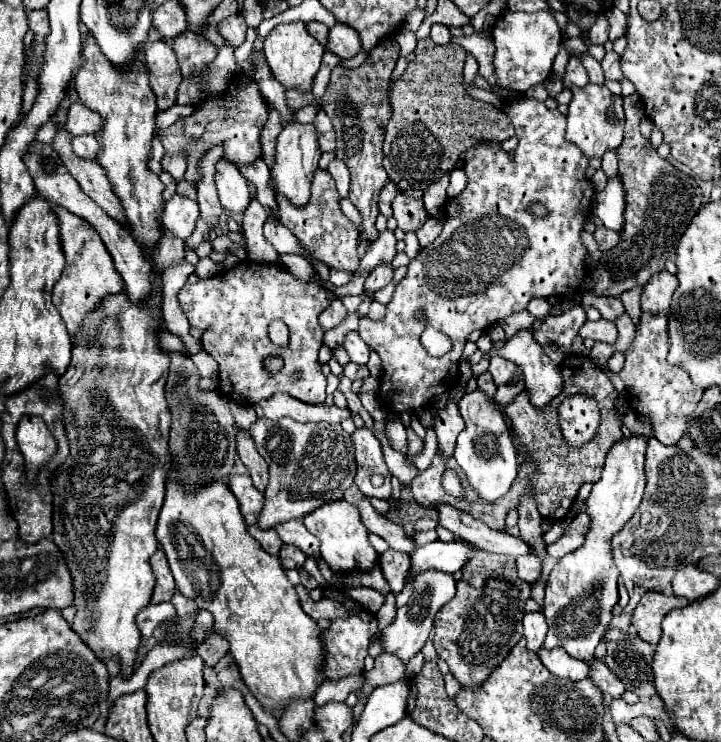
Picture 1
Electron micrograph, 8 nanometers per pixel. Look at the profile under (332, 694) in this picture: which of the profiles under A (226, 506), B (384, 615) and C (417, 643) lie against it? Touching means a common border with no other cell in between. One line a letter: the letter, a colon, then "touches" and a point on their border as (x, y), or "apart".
A: touches (318, 687)
B: apart
C: apart

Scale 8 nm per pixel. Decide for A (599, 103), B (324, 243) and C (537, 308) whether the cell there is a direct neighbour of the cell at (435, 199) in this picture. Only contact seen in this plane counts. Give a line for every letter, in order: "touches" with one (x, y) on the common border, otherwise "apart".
A: apart
B: apart
C: apart

